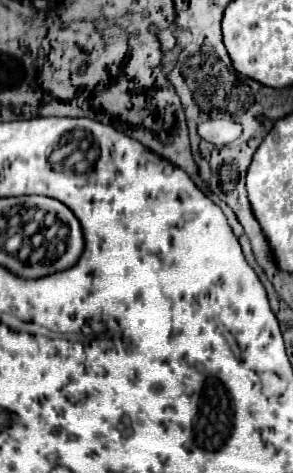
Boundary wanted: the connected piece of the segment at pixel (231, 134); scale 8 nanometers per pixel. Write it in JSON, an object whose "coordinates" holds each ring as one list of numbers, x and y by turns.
{"coordinates":[[210,119,206,123,198,125,198,135,214,145,228,145,236,141,242,133,240,123,232,119]]}

